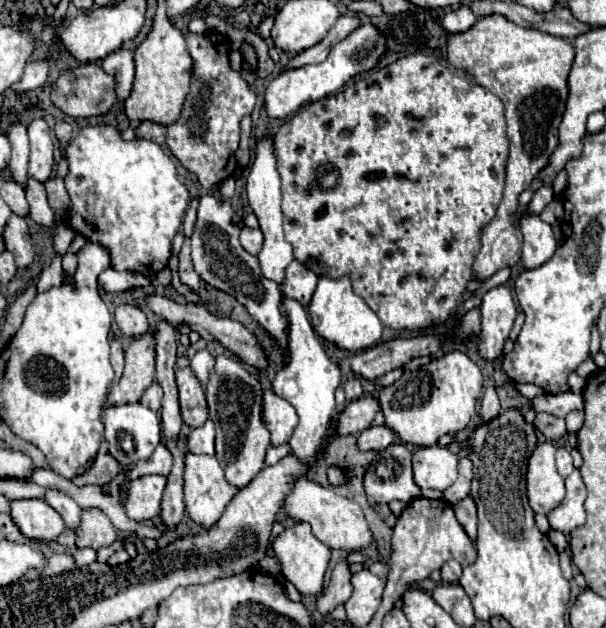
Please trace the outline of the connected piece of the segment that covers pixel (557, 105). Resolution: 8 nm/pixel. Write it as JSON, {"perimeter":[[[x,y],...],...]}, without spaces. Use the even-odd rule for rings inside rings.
{"perimeter":[[[503,16],[479,18],[477,24],[463,34],[449,36],[449,62],[469,74],[479,86],[489,88],[505,104],[507,138],[511,142],[507,160],[507,184],[495,218],[483,228],[481,252],[475,260],[475,276],[491,278],[501,268],[511,268],[521,258],[521,230],[515,222],[519,196],[529,188],[533,178],[547,168],[551,154],[559,144],[559,124],[567,104],[567,76],[575,50],[569,40],[539,30],[529,30],[507,22]]]}

